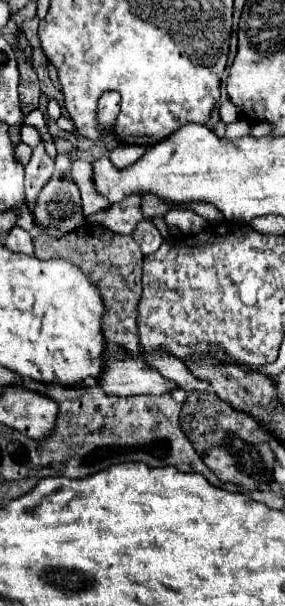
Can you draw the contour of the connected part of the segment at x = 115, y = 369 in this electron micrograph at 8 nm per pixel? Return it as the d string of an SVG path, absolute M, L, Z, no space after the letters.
M141 356L121 362L107 362L105 374L99 378L99 386L107 394L115 396L161 396L179 388L173 380L167 380L153 370Z

